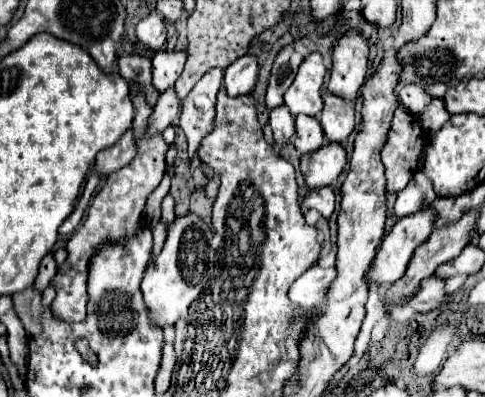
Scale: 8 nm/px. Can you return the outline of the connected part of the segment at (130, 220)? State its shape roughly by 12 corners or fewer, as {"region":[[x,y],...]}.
{"region":[[132,99],[137,151],[106,177],[50,281],[52,317],[86,319],[86,279],[104,243],[136,233],[169,144]]}

